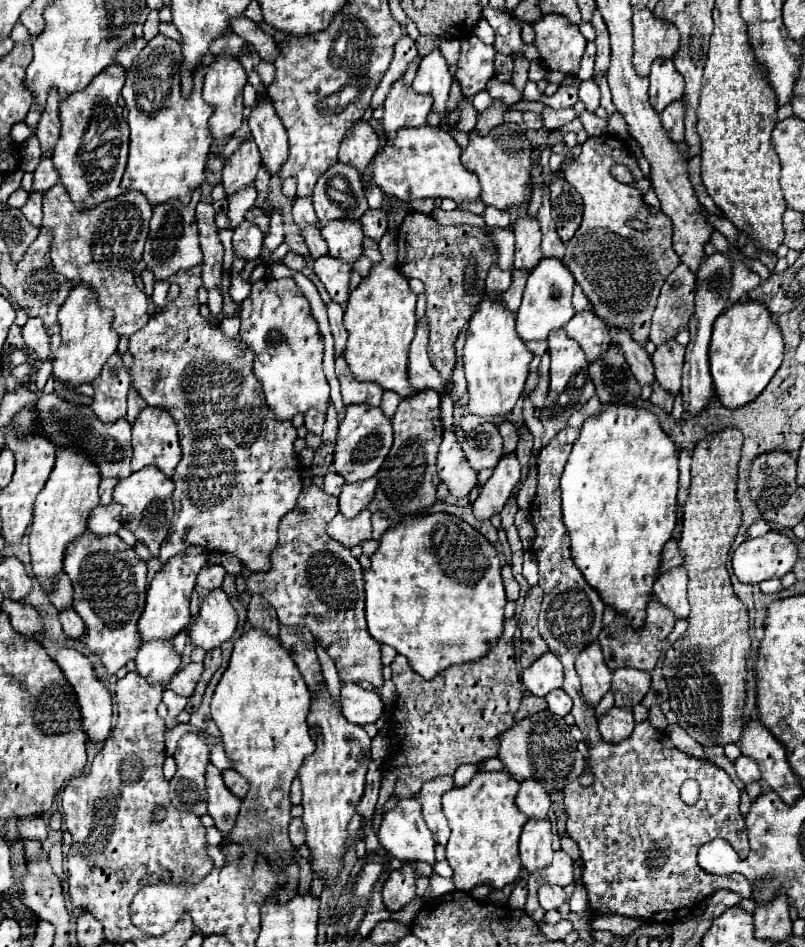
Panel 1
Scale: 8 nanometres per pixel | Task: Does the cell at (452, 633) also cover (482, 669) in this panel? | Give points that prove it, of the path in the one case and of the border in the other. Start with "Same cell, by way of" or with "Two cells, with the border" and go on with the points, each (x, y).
Two cells, with the border (437, 677), (451, 666), (476, 662), (483, 658), (483, 656), (486, 656), (497, 645), (503, 632)

